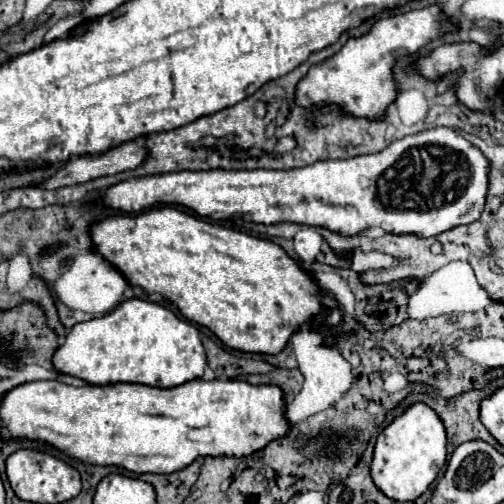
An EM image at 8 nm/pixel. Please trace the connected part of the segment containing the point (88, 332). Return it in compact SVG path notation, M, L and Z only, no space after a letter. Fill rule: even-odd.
M138 298L126 300L110 314L76 324L66 342L54 354L54 368L94 386L108 384L146 384L174 388L202 378L206 352L198 328L180 320L172 310Z

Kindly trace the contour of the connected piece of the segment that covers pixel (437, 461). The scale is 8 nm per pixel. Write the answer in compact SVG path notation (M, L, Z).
M414 402L378 434L370 472L374 484L388 498L416 500L434 482L444 462L446 462L446 428L430 406Z

